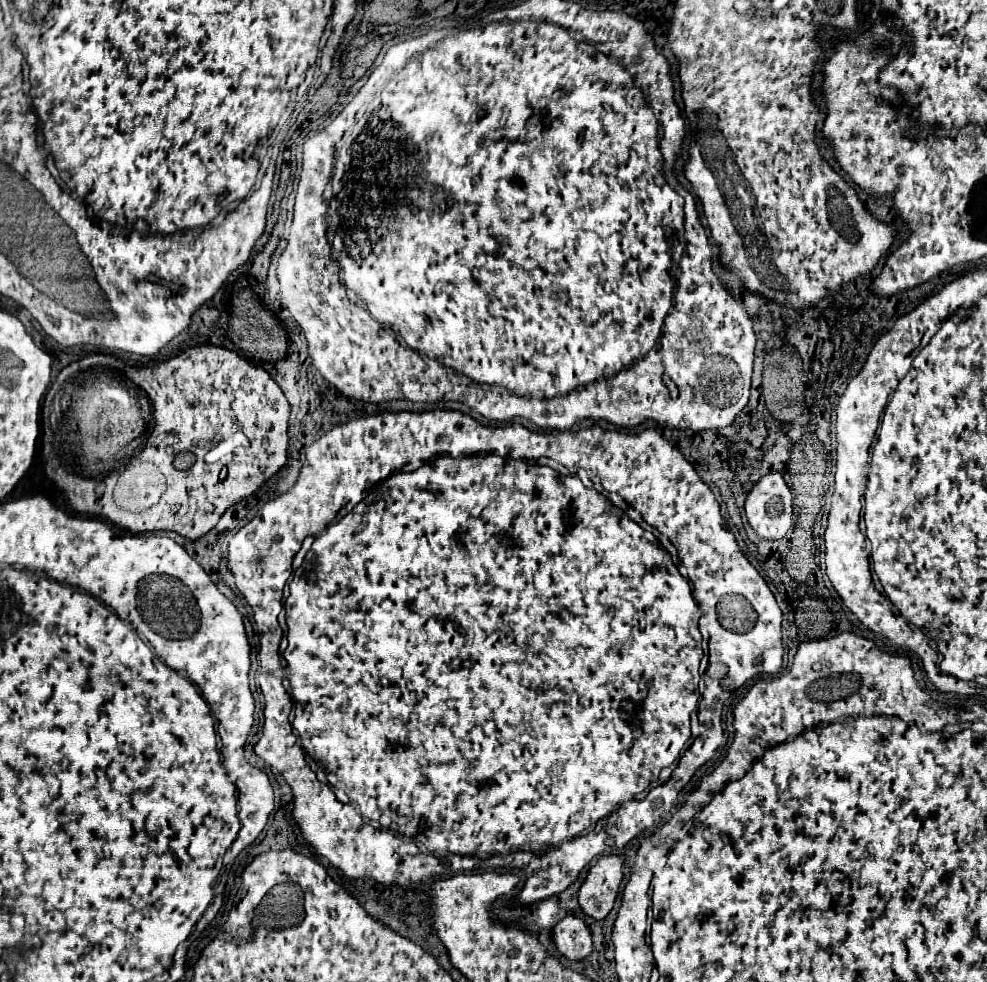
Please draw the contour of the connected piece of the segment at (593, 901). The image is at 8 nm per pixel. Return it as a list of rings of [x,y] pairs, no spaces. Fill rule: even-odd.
[[[606,855],[600,857],[598,863],[588,871],[578,891],[578,903],[588,917],[604,919],[614,907],[624,877],[622,863],[624,863],[622,857]]]

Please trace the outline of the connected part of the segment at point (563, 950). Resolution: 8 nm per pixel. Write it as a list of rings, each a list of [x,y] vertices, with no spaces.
[[[574,915],[564,917],[552,929],[552,941],[560,955],[570,961],[580,961],[592,953],[592,937],[586,923]]]

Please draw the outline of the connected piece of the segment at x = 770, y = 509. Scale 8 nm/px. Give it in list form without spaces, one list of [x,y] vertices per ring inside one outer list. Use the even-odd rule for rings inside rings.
[[[782,473],[764,475],[746,497],[746,517],[762,539],[782,539],[792,527],[792,491]]]

